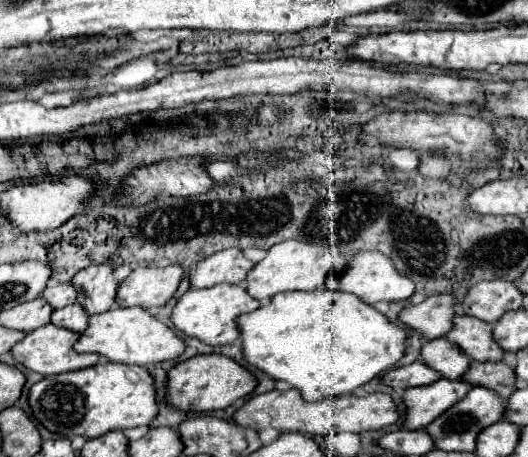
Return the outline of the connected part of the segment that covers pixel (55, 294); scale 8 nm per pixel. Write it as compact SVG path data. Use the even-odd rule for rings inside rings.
M60 283L54 287L46 287L46 291L42 291L40 297L46 299L46 303L52 309L60 309L76 301L76 289L70 283Z

